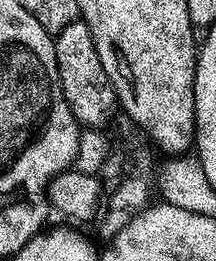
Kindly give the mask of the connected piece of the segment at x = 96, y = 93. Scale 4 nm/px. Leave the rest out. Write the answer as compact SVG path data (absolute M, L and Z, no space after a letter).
M82 19L75 21L61 33L55 34L54 40L62 91L66 95L66 103L70 111L81 126L104 127L104 124L118 113L118 102L106 71L102 71L102 59L98 59L98 51L94 47L90 27Z

